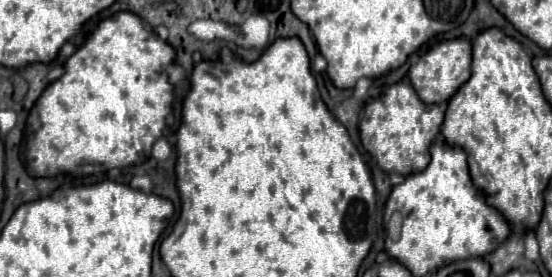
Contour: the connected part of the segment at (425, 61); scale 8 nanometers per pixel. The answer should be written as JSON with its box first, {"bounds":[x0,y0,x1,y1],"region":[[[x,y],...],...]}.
{"bounds":[410,38,472,104],"region":[[[464,38],[448,40],[442,44],[434,44],[420,60],[410,66],[410,82],[422,102],[426,104],[446,104],[468,80],[470,80],[470,64],[472,64],[472,44]]]}

